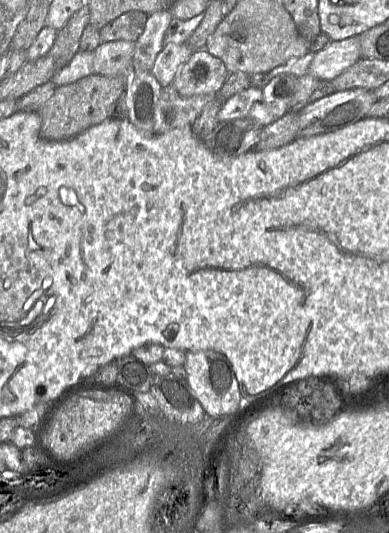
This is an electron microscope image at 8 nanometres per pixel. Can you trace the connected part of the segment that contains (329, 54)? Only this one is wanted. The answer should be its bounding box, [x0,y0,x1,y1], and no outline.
[308,36,361,81]

